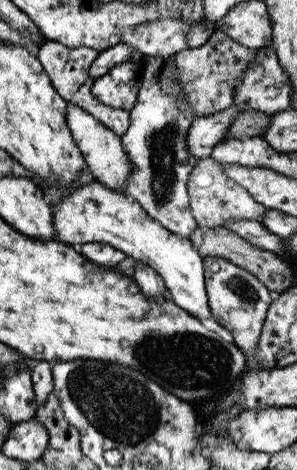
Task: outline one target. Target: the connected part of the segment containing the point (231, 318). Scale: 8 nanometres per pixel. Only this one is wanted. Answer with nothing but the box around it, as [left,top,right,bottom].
[203,256,275,372]

